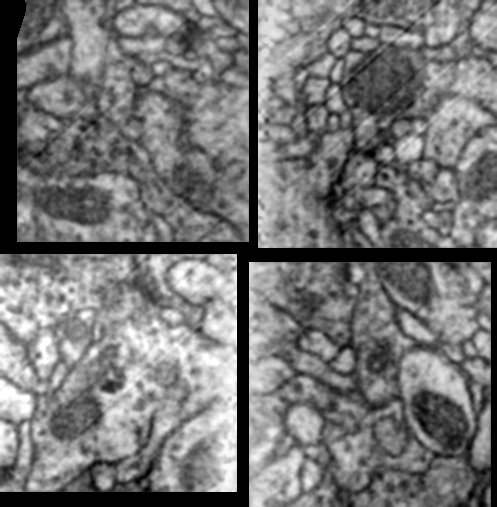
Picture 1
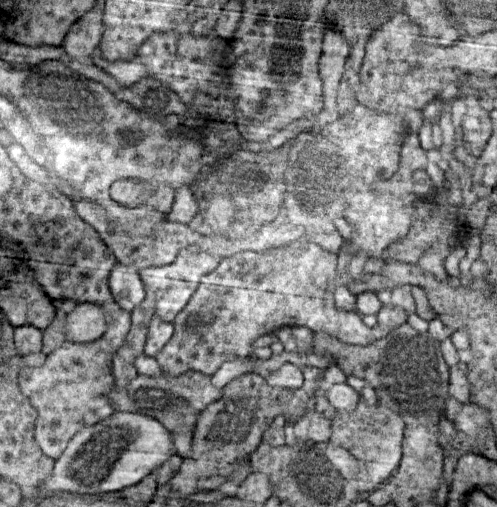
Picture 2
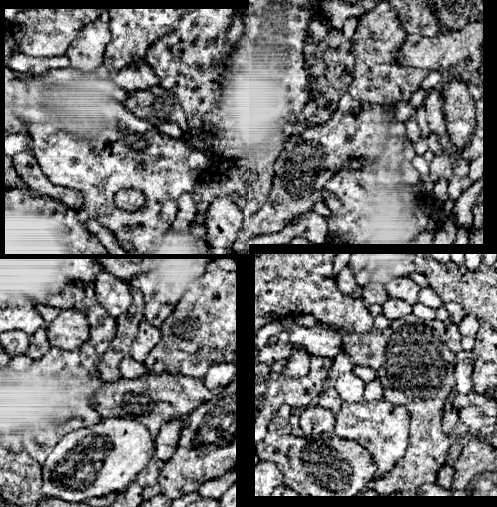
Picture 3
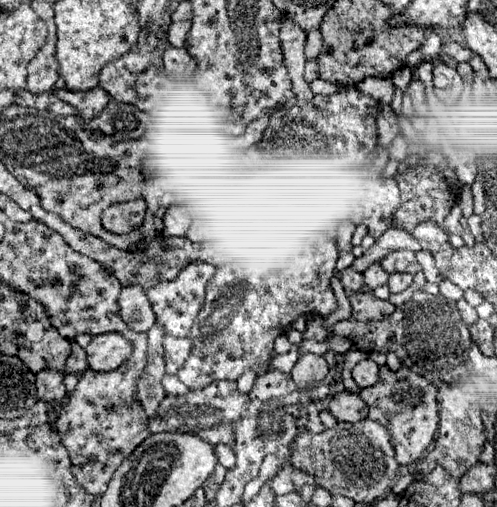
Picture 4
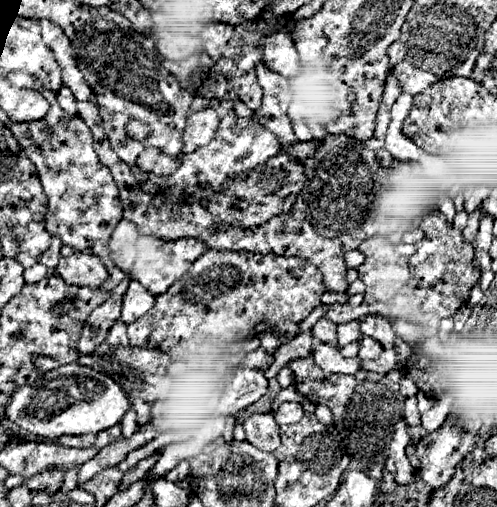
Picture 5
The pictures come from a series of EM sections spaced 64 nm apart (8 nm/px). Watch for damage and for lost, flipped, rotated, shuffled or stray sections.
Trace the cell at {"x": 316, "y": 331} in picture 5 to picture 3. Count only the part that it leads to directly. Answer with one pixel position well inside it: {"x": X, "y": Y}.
{"x": 346, "y": 280}

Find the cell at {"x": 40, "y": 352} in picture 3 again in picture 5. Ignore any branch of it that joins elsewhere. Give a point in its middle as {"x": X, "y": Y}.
{"x": 50, "y": 259}

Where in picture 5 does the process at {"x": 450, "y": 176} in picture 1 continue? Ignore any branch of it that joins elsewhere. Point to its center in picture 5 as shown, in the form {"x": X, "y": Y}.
{"x": 263, "y": 433}

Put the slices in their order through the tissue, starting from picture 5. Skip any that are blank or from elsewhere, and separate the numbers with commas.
5, 4, 2, 3, 1

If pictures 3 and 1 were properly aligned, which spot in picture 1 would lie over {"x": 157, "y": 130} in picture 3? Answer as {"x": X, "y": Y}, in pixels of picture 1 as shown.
{"x": 98, "y": 337}

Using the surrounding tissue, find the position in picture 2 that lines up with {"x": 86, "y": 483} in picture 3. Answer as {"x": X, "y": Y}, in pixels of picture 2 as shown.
{"x": 99, "y": 478}

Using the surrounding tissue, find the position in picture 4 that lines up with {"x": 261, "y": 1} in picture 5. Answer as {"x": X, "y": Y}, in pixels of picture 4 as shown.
{"x": 136, "y": 27}

